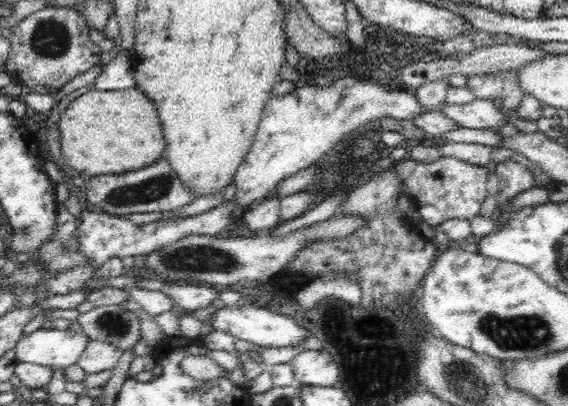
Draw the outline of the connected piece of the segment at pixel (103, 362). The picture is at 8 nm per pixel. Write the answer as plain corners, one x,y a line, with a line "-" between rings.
89,339
85,350
78,358
77,364
86,374
100,373
100,371
116,367
118,359
122,357
122,353
122,349
114,344

